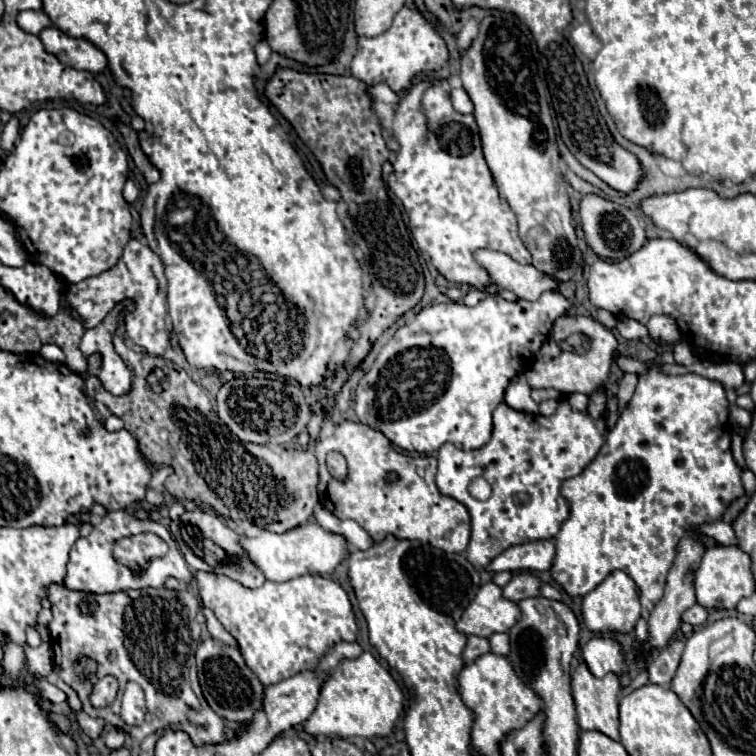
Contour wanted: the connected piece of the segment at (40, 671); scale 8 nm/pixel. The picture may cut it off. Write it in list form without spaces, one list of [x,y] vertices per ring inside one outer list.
[[[42,642],[38,648],[26,646],[26,658],[30,660],[30,674],[34,676],[46,676],[52,670],[52,646],[48,642]]]

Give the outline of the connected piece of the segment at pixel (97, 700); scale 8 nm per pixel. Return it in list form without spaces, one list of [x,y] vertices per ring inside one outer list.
[[[104,676],[104,678],[98,680],[98,684],[94,686],[90,700],[92,700],[94,706],[108,706],[108,704],[114,700],[116,692],[118,692],[118,682],[116,682],[116,678]]]

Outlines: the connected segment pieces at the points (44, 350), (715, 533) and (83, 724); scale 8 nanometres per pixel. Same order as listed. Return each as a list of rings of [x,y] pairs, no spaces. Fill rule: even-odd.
[[[44,344],[40,348],[40,354],[48,360],[48,362],[64,362],[64,352],[56,346],[56,344]]]
[[[716,522],[716,524],[706,524],[702,530],[698,530],[698,532],[704,532],[704,534],[708,534],[708,536],[712,536],[714,540],[718,540],[720,544],[724,544],[724,546],[736,546],[738,544],[738,540],[736,540],[736,534],[734,534],[734,530],[732,530],[732,526],[730,524],[726,524],[726,522]]]
[[[80,714],[80,728],[84,730],[84,734],[88,734],[94,740],[102,734],[104,720],[102,718],[90,718],[88,714]]]

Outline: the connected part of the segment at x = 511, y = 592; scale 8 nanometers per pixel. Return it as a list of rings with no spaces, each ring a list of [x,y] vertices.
[[[520,572],[520,574],[514,574],[512,580],[502,588],[502,596],[504,596],[506,600],[520,602],[520,600],[524,600],[524,598],[538,596],[540,584],[542,584],[542,582],[540,582],[534,574]]]

